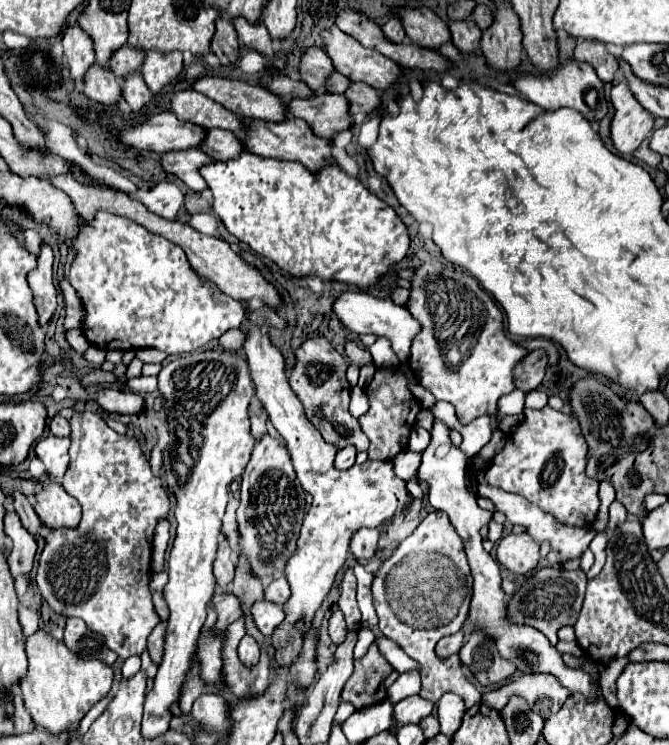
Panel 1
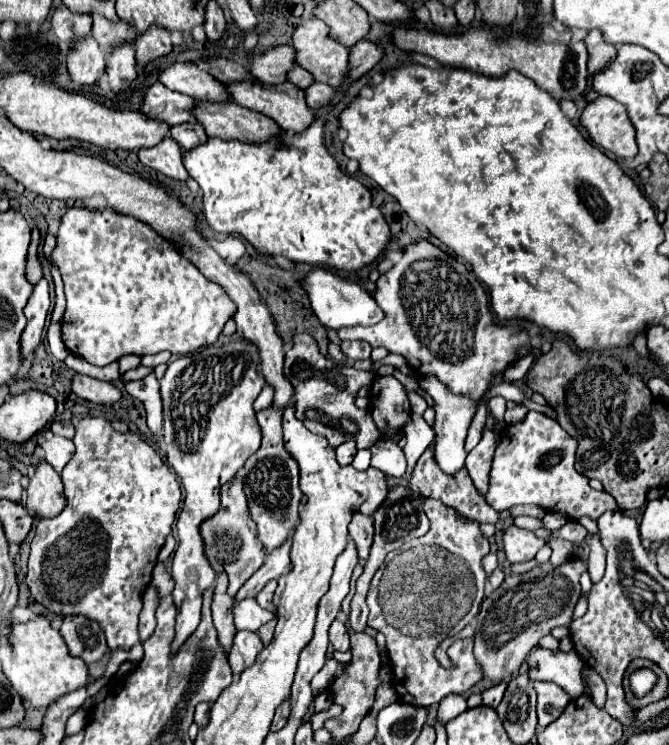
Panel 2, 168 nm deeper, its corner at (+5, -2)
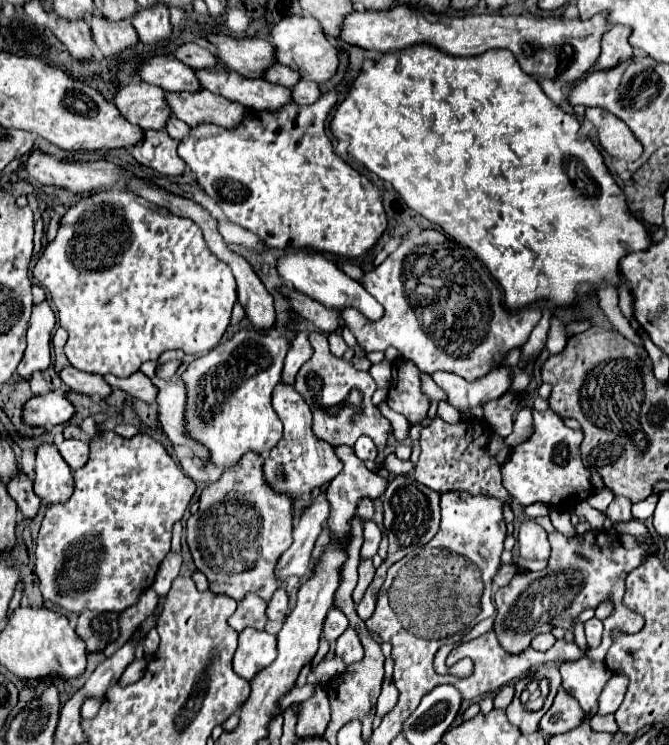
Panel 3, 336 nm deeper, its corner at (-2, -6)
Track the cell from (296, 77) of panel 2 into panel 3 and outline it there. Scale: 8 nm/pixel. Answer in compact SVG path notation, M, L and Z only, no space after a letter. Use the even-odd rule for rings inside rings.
M273 65L267 73L265 79L283 87L295 87L295 83L299 83L299 75L295 75L295 71L291 71L291 67L283 67L283 65Z

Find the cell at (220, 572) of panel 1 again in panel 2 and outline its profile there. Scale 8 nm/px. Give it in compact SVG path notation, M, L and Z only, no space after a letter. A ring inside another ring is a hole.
M224 575L216 577L216 587L214 587L214 601L212 601L212 617L214 617L214 627L218 631L218 639L224 645L226 651L230 651L232 639L236 635L236 627L232 623L232 597L226 593L228 579Z

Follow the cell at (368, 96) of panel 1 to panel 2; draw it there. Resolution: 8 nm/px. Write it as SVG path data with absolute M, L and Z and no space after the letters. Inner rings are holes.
M312 83L304 93L306 93L308 107L312 107L314 111L320 111L320 107L332 99L334 87L330 87L326 83Z

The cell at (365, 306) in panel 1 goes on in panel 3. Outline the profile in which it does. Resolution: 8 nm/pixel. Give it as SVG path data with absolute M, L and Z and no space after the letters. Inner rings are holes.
M311 251L289 253L283 259L279 259L277 269L279 269L279 275L283 277L285 285L305 293L307 297L323 303L329 309L335 309L341 313L343 309L351 307L351 309L357 309L361 315L365 315L365 319L369 319L369 321L379 321L383 317L383 307L365 291L365 287L359 281L347 277L335 263L331 263L329 259L325 259L319 253L311 253Z

